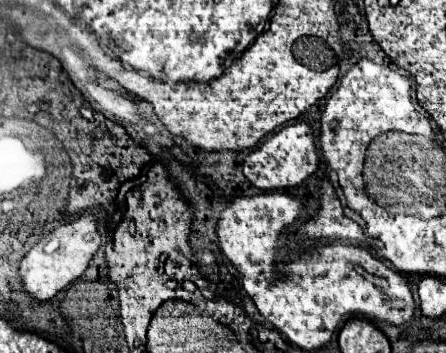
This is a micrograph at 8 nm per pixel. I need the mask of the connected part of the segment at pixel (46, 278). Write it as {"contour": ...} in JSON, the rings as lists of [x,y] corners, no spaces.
{"contour":[[[81,215],[75,221],[59,225],[47,237],[31,247],[31,251],[19,263],[19,279],[27,295],[45,303],[53,299],[61,289],[65,289],[71,281],[83,275],[87,263],[101,247],[101,239],[97,233],[97,219],[93,215]]]}

